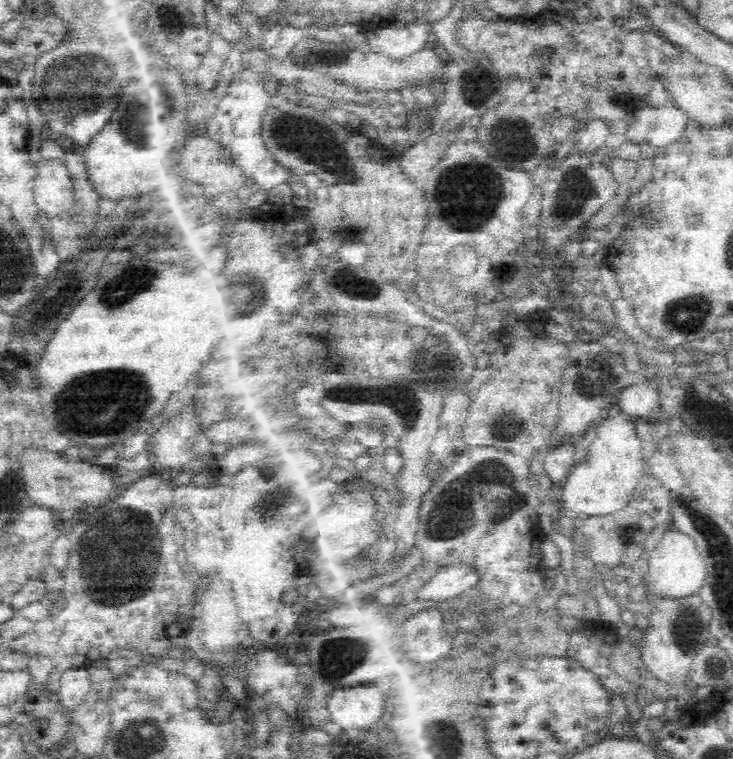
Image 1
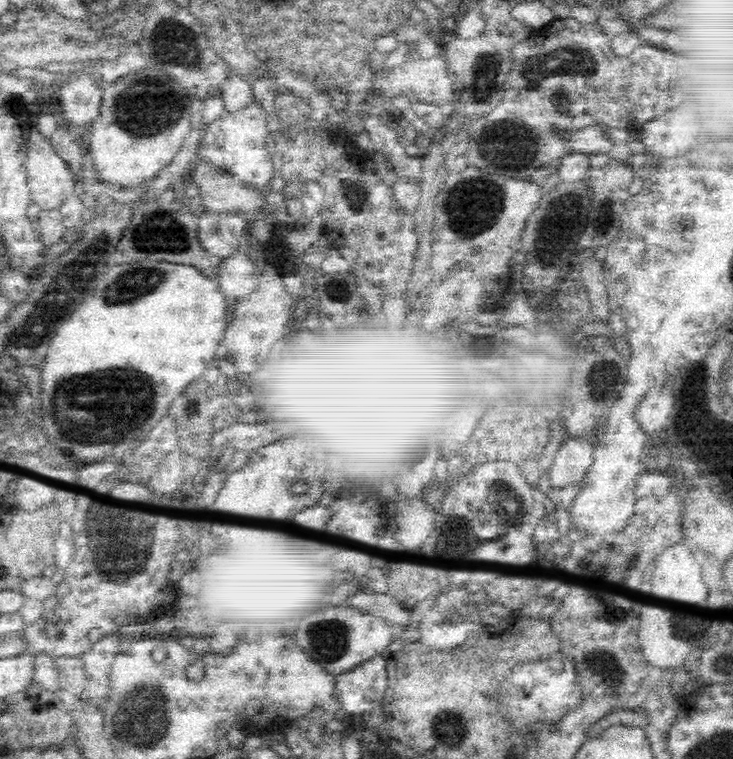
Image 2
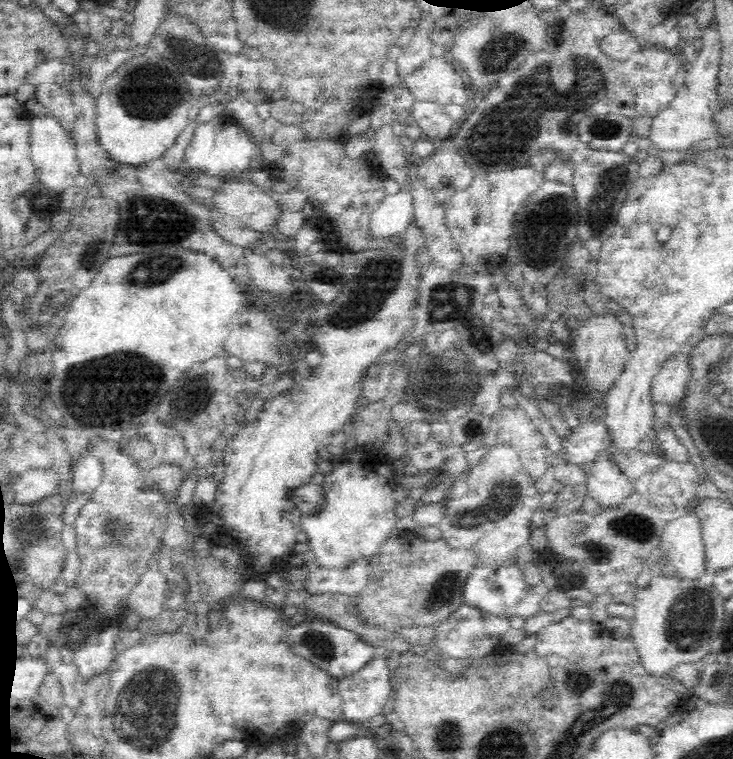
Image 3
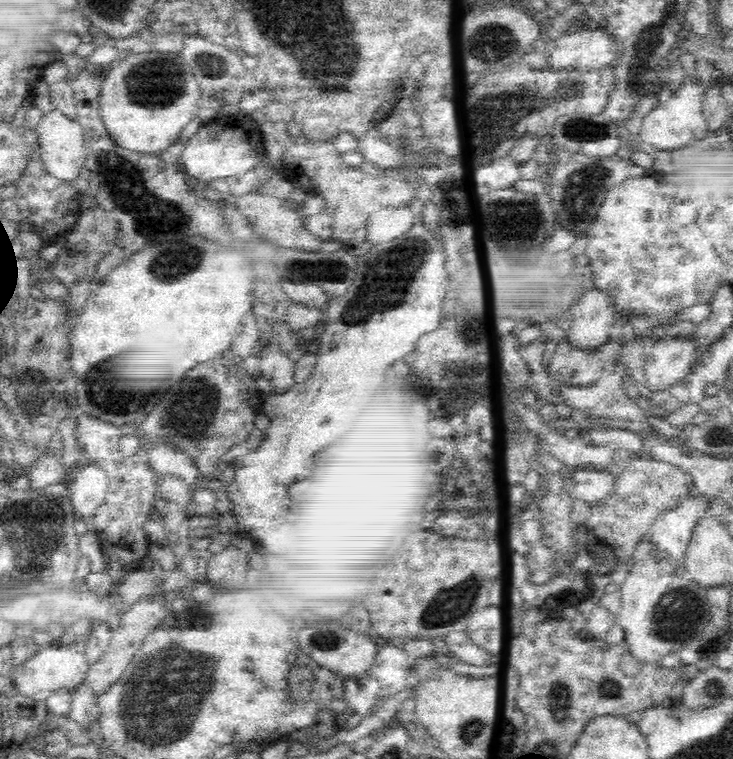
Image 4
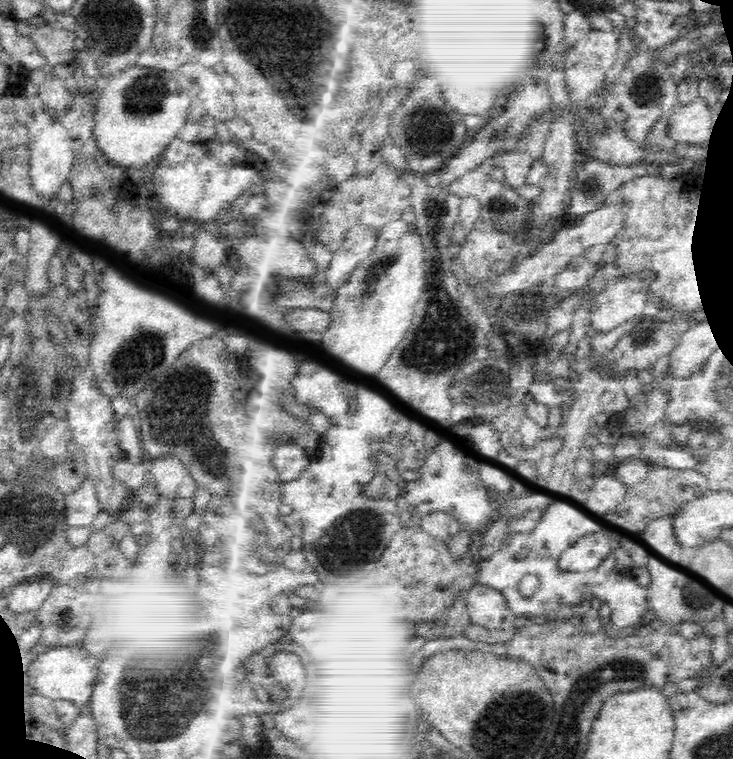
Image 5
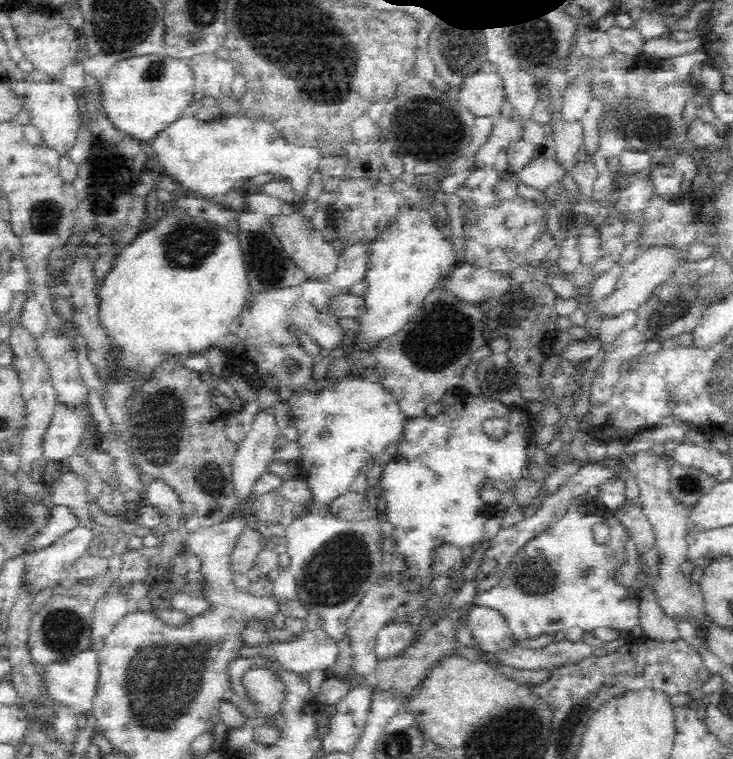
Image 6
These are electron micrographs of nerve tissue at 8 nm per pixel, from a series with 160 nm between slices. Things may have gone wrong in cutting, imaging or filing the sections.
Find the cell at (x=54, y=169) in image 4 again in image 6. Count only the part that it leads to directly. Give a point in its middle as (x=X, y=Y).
(x=54, y=108)

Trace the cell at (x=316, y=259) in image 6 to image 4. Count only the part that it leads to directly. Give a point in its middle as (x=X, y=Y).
(x=273, y=219)

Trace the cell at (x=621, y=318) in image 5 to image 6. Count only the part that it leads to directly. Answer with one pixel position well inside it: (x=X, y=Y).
(x=638, y=281)

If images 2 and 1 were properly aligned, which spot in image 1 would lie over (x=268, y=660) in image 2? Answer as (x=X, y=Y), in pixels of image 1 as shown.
(x=270, y=672)

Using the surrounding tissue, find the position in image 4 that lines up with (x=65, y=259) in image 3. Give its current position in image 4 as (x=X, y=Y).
(x=74, y=259)

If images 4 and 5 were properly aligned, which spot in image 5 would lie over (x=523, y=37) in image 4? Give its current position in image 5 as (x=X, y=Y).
(x=543, y=35)

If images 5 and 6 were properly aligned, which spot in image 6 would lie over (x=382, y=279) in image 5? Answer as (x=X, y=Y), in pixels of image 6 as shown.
(x=391, y=266)

